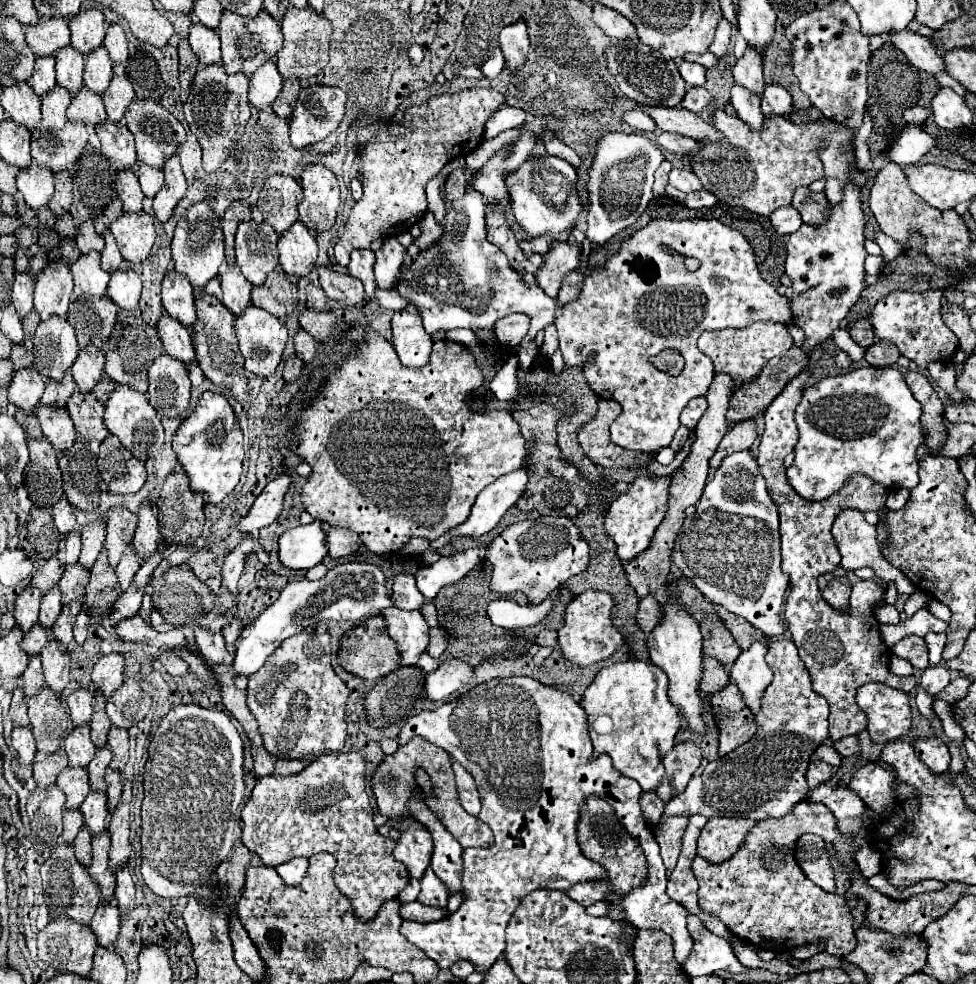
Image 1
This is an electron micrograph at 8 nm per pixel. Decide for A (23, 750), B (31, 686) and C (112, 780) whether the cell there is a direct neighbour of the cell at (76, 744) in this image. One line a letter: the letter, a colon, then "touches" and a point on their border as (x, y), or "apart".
A: apart
B: apart
C: apart

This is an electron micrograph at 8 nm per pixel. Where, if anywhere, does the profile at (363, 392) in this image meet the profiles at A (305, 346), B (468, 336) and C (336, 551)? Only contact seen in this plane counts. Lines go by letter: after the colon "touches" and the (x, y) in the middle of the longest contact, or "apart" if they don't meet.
A: apart
B: touches (458, 342)
C: touches (347, 529)

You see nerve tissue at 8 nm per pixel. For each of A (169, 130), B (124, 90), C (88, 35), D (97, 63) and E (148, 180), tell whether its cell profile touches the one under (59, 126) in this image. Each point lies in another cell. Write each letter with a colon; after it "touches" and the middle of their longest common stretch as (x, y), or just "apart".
A: apart
B: apart
C: apart
D: apart
E: apart

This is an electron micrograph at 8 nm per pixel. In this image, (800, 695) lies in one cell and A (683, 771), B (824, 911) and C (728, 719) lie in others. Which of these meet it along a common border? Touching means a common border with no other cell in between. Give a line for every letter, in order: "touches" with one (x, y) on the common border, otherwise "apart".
A: touches (680, 791)
B: touches (782, 815)
C: touches (746, 741)

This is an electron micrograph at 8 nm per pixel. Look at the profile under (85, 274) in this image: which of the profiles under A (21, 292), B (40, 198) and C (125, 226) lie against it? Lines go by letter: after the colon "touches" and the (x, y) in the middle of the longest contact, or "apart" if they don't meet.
A: apart
B: apart
C: apart

